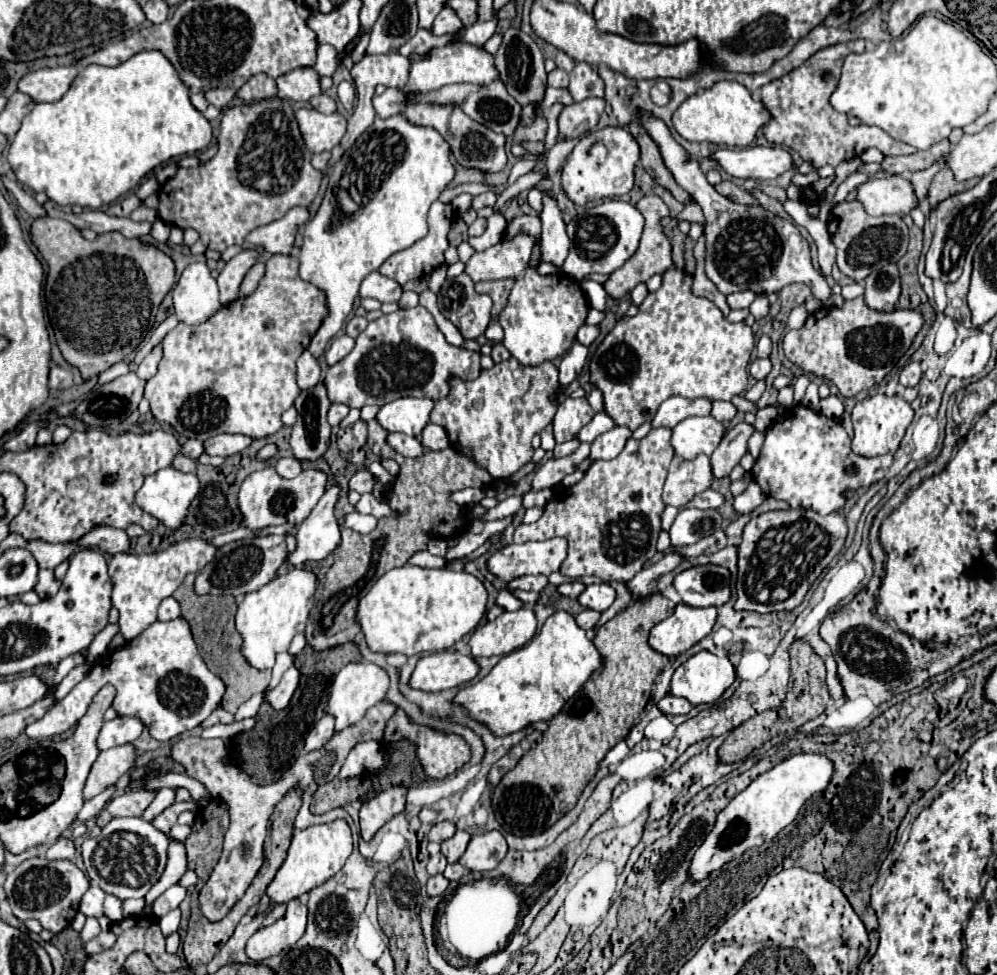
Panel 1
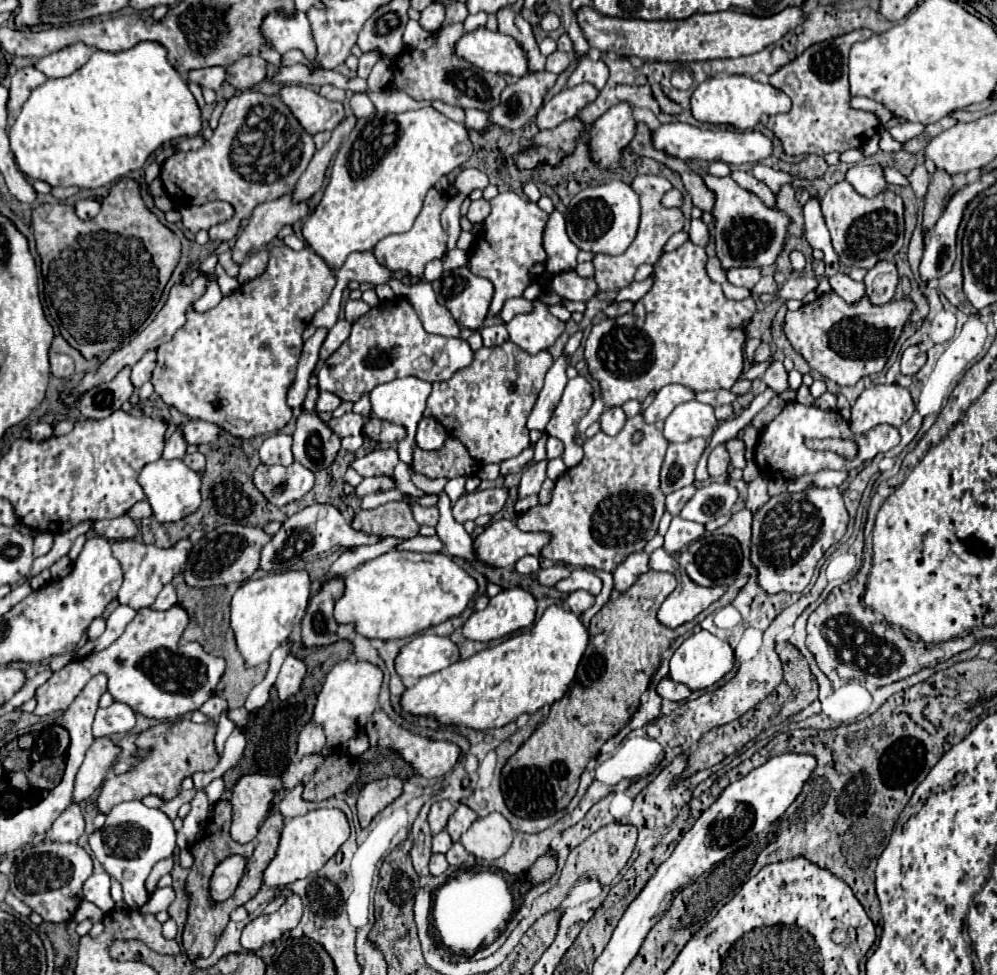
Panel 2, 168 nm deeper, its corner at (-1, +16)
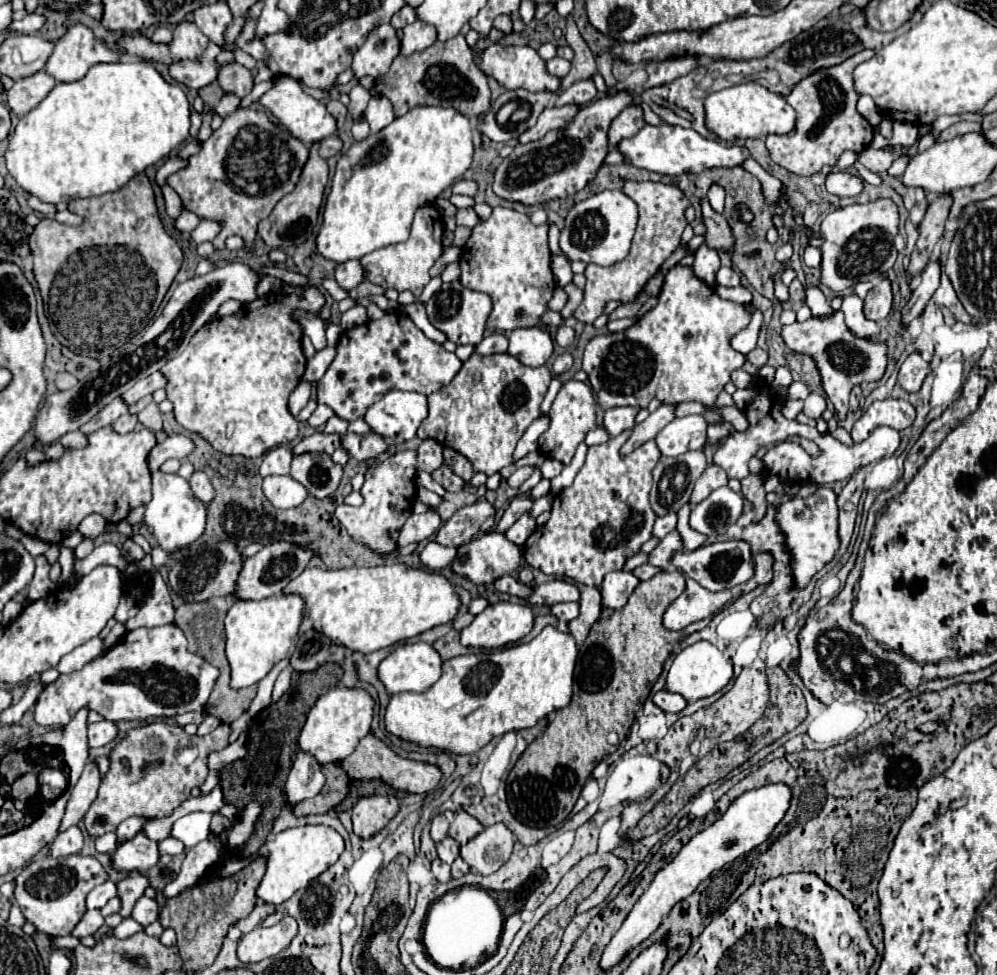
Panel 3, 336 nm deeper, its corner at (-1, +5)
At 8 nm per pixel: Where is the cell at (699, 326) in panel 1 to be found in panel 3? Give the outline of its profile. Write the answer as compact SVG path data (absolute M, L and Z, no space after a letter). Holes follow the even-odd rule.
M675 265L673 269L669 269L669 273L665 275L665 283L663 283L663 289L659 293L659 301L657 305L647 311L643 317L637 319L635 325L631 325L629 329L625 331L619 331L619 333L605 333L605 335L595 335L587 347L585 347L585 353L583 353L583 371L589 375L589 383L597 395L597 403L607 411L607 409L613 409L613 407L621 407L621 405L629 405L629 407L647 407L651 399L659 399L661 403L673 403L673 405L679 405L683 401L699 401L707 407L713 407L715 401L717 401L717 395L723 391L723 387L731 381L731 373L739 367L743 367L745 359L741 353L737 353L735 349L731 349L729 345L729 339L741 331L745 325L749 325L751 321L751 309L749 305L739 305L739 303L731 303L731 301L725 301L725 299L719 299L719 295L715 293L713 287L709 287L705 281L701 281L691 267L685 267L685 265Z

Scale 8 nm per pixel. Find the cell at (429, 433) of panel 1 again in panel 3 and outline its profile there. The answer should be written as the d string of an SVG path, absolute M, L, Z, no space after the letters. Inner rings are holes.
M425 439L417 449L417 469L435 471L443 465L443 447L435 439Z

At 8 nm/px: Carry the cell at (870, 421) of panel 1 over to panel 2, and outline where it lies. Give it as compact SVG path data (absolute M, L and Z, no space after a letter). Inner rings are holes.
M877 384L867 388L851 408L851 432L863 434L877 424L901 426L915 410L911 394L899 384Z

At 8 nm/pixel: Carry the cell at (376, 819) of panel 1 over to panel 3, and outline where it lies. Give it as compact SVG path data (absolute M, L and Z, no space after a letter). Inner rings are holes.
M371 795L361 797L353 807L353 831L355 835L369 839L379 833L399 811L395 795Z

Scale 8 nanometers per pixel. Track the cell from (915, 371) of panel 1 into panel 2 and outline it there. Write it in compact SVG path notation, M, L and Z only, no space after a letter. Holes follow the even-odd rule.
M909 346L901 356L901 372L905 376L913 376L927 362L927 354L919 346Z

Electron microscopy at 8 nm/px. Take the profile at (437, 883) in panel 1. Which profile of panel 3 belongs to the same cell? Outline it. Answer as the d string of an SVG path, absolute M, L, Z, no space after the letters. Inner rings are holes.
M439 859L433 861L433 865L431 865L431 873L435 875L437 881L449 881L449 879L451 879L451 867L449 867L447 863L439 861Z

